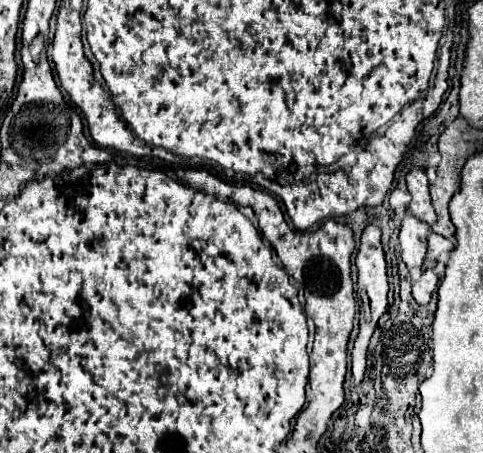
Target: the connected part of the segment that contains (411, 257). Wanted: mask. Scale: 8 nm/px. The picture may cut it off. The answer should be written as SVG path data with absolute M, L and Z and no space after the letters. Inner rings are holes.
M405 214L399 228L399 242L401 242L401 258L407 264L407 268L421 266L427 252L427 234L431 232L431 226L427 222L421 222L419 218L413 218L413 214Z

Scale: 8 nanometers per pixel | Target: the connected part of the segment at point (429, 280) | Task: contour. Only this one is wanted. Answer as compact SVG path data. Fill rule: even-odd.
M425 270L421 274L421 278L413 282L413 298L419 304L427 304L431 300L431 294L437 288L437 282L439 282L439 278L435 276L435 272L433 270Z

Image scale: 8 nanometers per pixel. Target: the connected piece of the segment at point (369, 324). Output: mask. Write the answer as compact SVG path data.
M367 224L363 234L361 234L361 244L359 244L359 252L357 252L357 258L355 258L355 264L357 264L357 270L359 270L359 278L357 278L357 286L361 290L367 292L367 298L369 298L369 308L365 308L363 312L359 312L359 336L355 340L355 346L353 346L353 352L351 352L351 372L353 372L353 382L359 384L363 380L363 374L365 374L365 352L367 352L367 344L369 344L369 338L377 326L377 320L385 314L387 310L387 262L385 254L383 254L383 246L381 246L381 228L377 224Z

